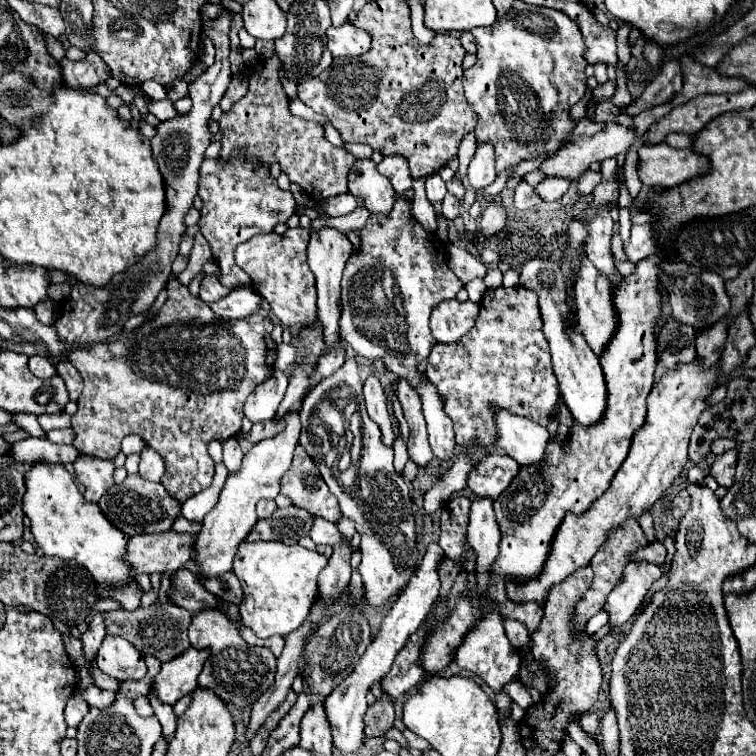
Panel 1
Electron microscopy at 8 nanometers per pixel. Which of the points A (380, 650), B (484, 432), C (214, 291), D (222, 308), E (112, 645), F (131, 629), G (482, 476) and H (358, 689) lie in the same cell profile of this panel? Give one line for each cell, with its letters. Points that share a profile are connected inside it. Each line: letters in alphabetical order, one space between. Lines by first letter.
A H
B
C
D
E
F
G

